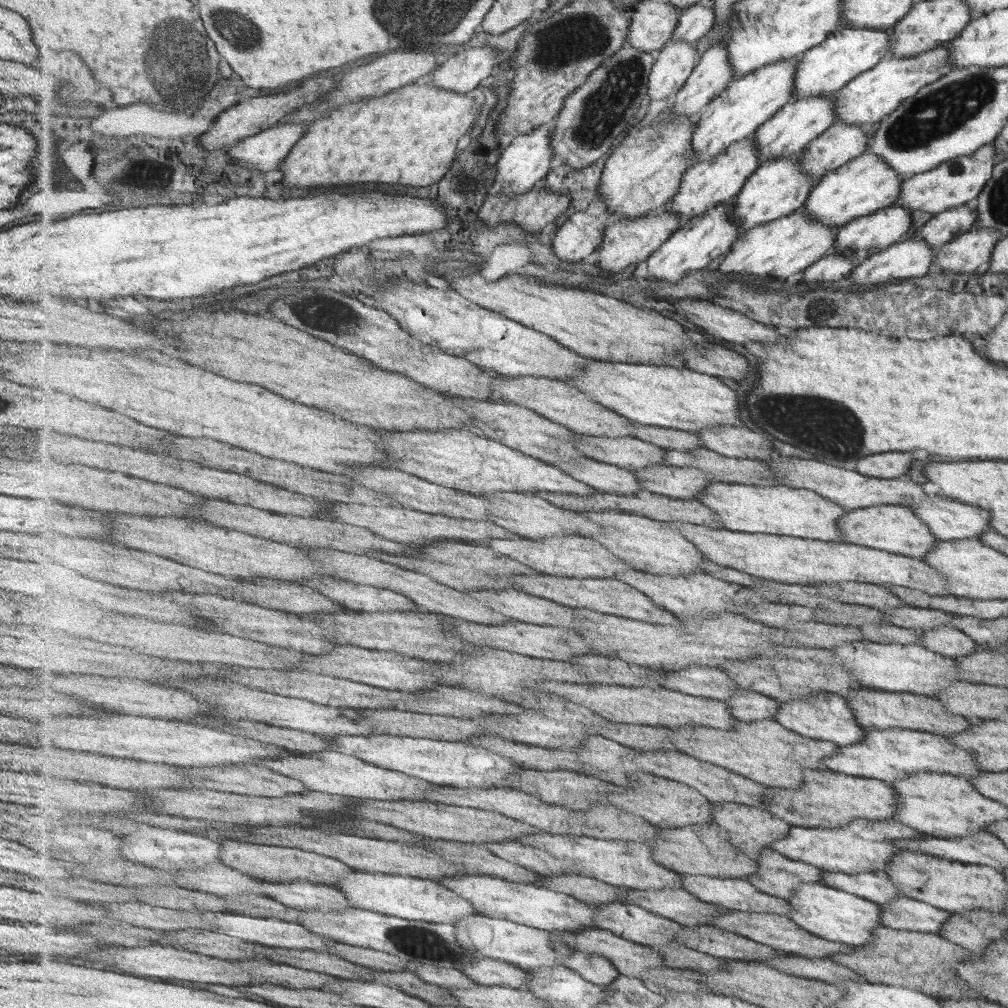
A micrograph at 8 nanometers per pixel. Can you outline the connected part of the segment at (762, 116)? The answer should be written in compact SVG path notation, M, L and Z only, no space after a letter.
M797 57L790 58L768 64L750 72L748 76L734 79L696 118L693 137L695 162L715 157L725 152L734 142L755 136L760 126L794 100L797 67Z

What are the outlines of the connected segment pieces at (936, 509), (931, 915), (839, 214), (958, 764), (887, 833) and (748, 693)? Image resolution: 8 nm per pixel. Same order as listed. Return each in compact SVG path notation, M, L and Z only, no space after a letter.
M941 495L925 496L906 505L937 540L977 538L989 529L989 512Z
M907 897L882 905L882 926L889 929L936 934L950 913Z
M868 150L820 179L808 196L806 212L829 228L845 226L859 217L875 214L878 210L894 204L899 198L901 180L886 165L882 156Z
M871 728L869 730L865 730L865 739L863 742L860 742L860 744L851 744L849 746L842 746L840 748L840 751L837 754L834 754L829 758L826 758L826 760L824 761L826 762L828 768L831 769L832 771L837 771L851 776L857 776L863 778L875 778L880 781L885 781L888 784L890 784L894 780L901 780L906 776L910 776L910 774L912 774L913 772L937 772L939 774L952 774L953 776L963 777L964 779L969 781L970 778L973 778L974 776L978 776L978 774L980 774L980 771L985 771L985 770L980 770L978 764L976 763L976 758L971 753L968 753L967 751L960 749L957 745L950 743L946 738L943 738L943 735L935 735L934 733L920 732L920 731L908 730L908 729L872 729Z
M859 818L850 824L837 828L794 826L789 836L774 842L772 848L793 860L814 864L823 868L824 871L861 874L862 872L884 871L886 869L890 858L903 849L894 843L896 838L920 838L924 835L921 831L893 819L872 821Z
M745 688L723 701L741 721L773 720L774 714L778 714L778 710L784 705L773 697Z

